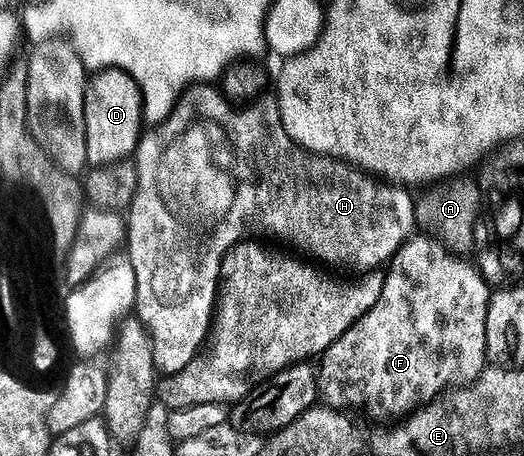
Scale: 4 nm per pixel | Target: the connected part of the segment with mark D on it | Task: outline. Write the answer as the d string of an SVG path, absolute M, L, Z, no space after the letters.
M104 68L95 71L89 77L86 88L87 110L87 158L94 166L103 164L119 164L122 160L130 160L133 152L143 143L144 117L142 115L142 91L129 72L122 68Z

